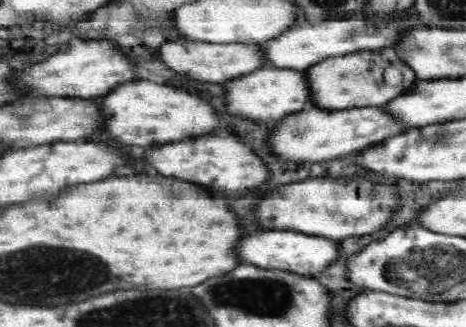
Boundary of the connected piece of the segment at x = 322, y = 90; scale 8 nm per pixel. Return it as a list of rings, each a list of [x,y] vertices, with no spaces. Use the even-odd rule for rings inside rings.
[[[388,46],[385,49],[360,50],[356,53],[330,57],[310,66],[306,69],[308,72],[303,72],[309,79],[312,106],[332,108],[330,111],[360,109],[364,106],[380,107],[400,97],[418,78],[412,72],[413,67],[394,56],[394,52],[396,51],[393,47]],[[396,70],[400,72],[398,78],[396,74],[388,74]]]

